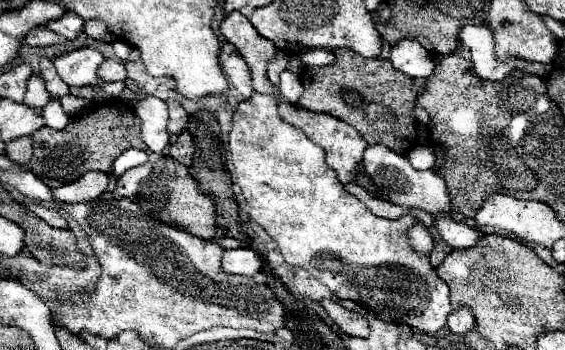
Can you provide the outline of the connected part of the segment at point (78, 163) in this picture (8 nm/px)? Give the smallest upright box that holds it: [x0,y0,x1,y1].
[29,101,147,187]

